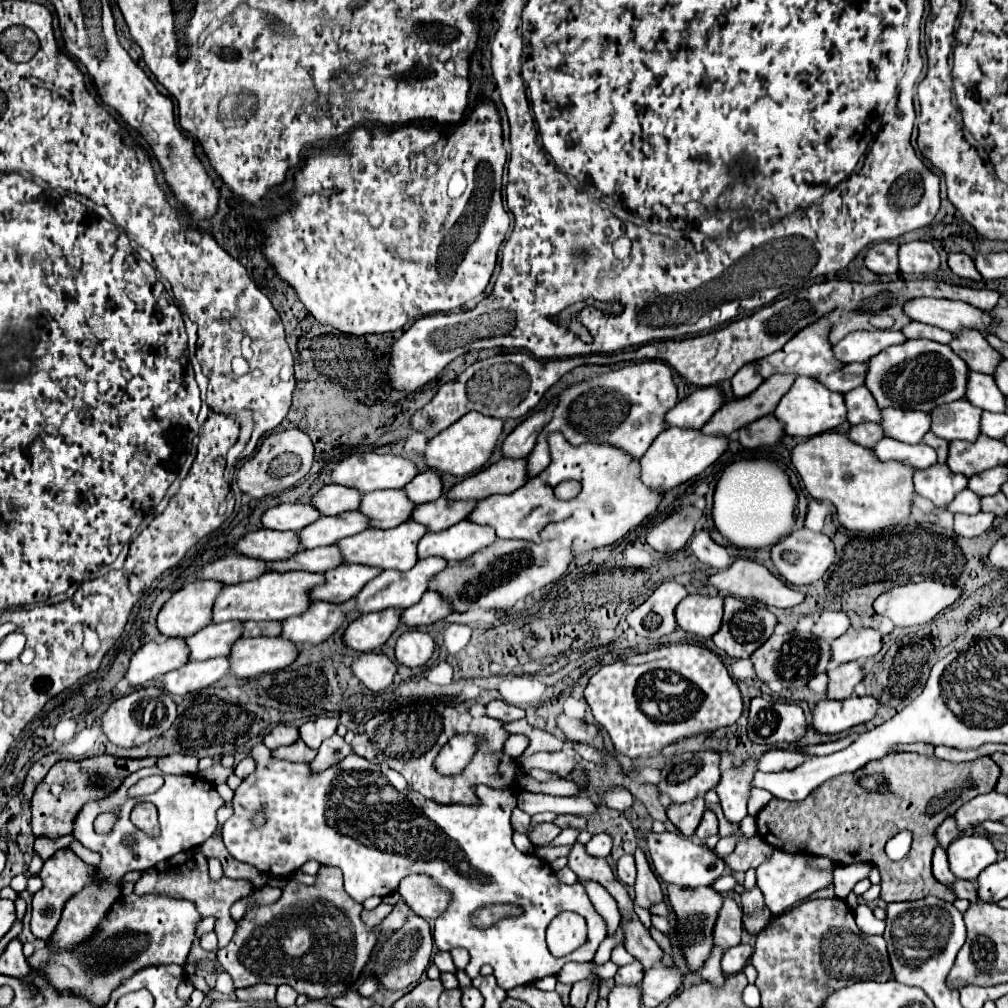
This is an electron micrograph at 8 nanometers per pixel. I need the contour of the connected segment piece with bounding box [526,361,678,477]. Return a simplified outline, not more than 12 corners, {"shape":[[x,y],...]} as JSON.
{"shape":[[662,361],[632,363],[558,393],[546,435],[640,459],[678,395]]}

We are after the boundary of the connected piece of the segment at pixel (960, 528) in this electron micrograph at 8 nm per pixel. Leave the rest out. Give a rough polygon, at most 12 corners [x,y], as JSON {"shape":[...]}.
{"shape":[[994,513],[954,515],[960,537],[978,537],[992,527]]}

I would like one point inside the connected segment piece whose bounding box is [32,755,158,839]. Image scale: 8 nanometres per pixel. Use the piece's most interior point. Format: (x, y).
(69, 785)

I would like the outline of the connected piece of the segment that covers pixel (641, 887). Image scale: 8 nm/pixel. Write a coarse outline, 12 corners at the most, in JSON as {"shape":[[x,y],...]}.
{"shape":[[636,849],[634,903],[650,911],[664,901],[660,883],[642,849]]}

